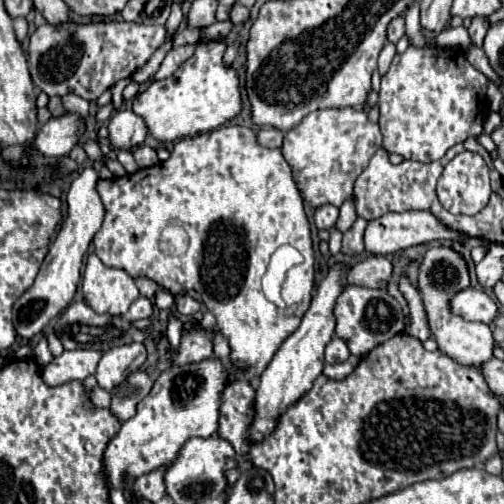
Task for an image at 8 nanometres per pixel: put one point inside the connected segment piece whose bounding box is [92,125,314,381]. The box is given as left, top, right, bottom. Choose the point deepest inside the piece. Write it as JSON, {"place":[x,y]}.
{"place":[228,193]}

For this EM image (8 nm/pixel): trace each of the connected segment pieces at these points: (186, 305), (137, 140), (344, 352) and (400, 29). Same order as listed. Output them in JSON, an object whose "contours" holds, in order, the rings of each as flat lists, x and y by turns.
{"contours":[[[180,295,176,299,176,309,178,309,180,315,192,315,192,313,200,311,200,307,202,307,202,303,198,303,196,299,192,299,190,295]],[[120,109,112,115,108,123,108,133,110,133,110,143,116,149,132,151,144,143,148,129,142,117,134,115,132,109]],[[332,337,332,341,326,345,326,363,344,363,350,357,350,351,342,339]],[[398,17,388,27,388,41,390,43,398,43,402,37,404,37,404,17]]]}

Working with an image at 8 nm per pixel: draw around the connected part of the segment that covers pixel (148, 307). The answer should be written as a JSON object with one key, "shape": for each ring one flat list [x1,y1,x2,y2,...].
{"shape":[[138,297,138,299,130,305,130,309,128,309,128,313,124,315,124,319,136,321,136,319,148,319,150,315,152,315,152,303,150,303,146,297]]}

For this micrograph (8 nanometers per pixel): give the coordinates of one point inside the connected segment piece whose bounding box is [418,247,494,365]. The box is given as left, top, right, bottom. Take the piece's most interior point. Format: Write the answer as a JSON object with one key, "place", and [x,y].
{"place":[443,273]}

